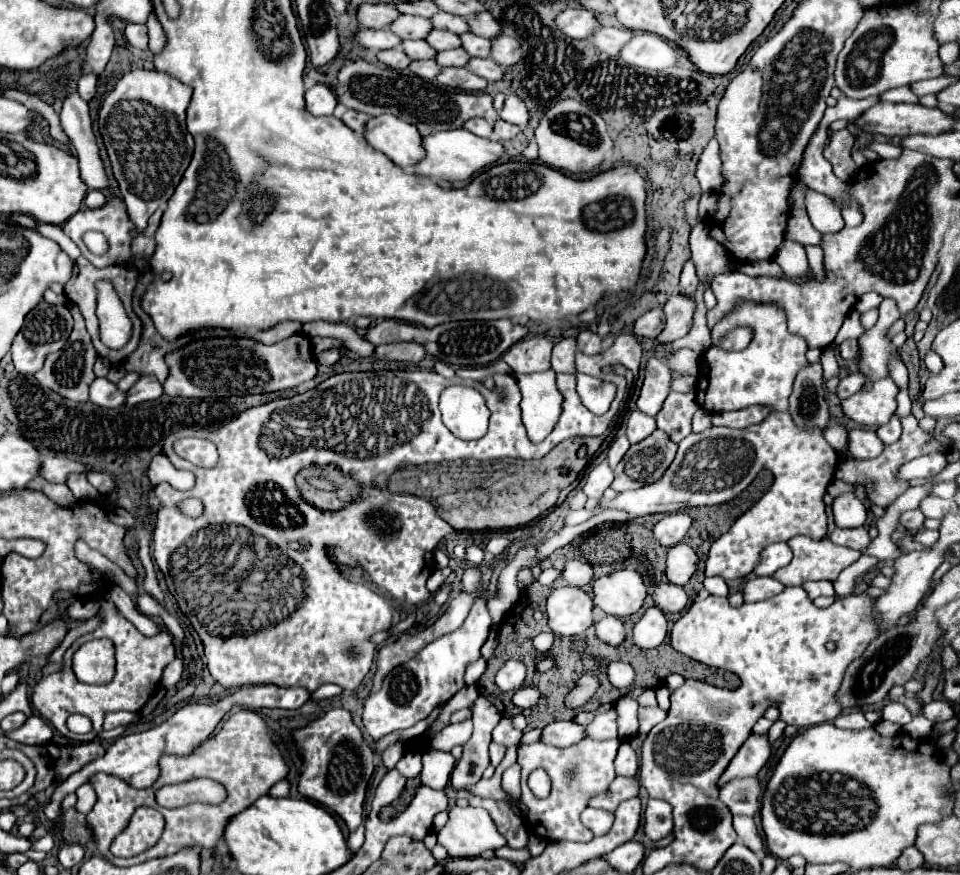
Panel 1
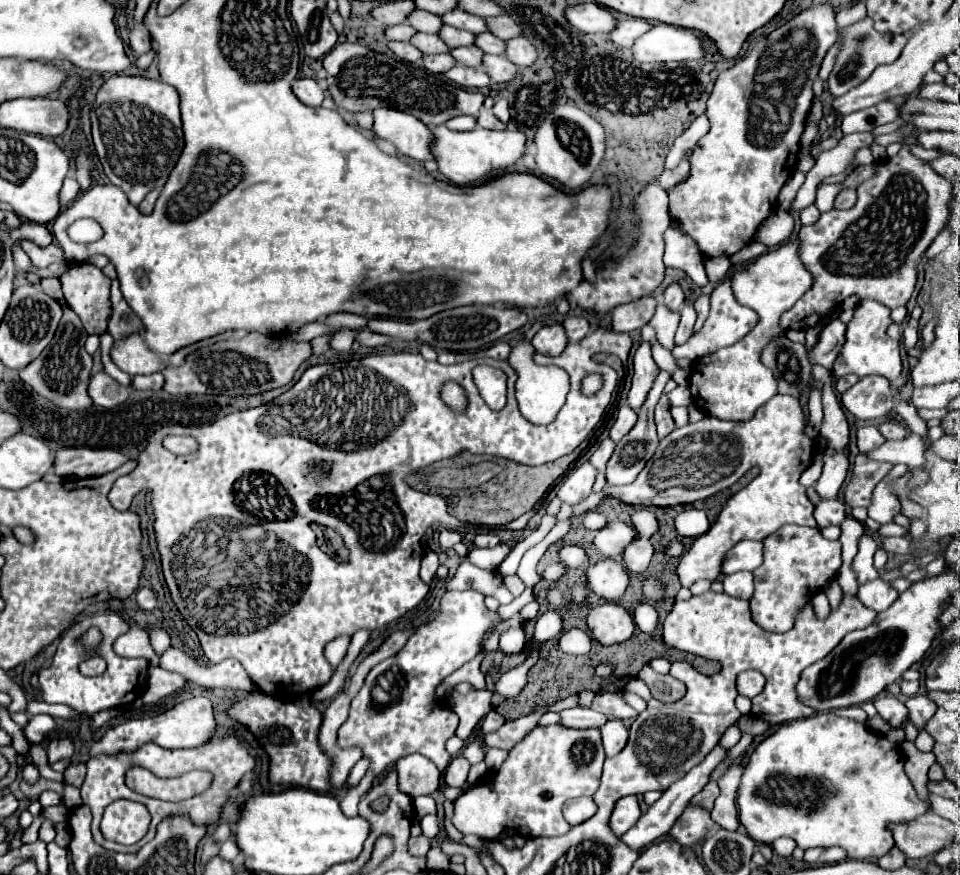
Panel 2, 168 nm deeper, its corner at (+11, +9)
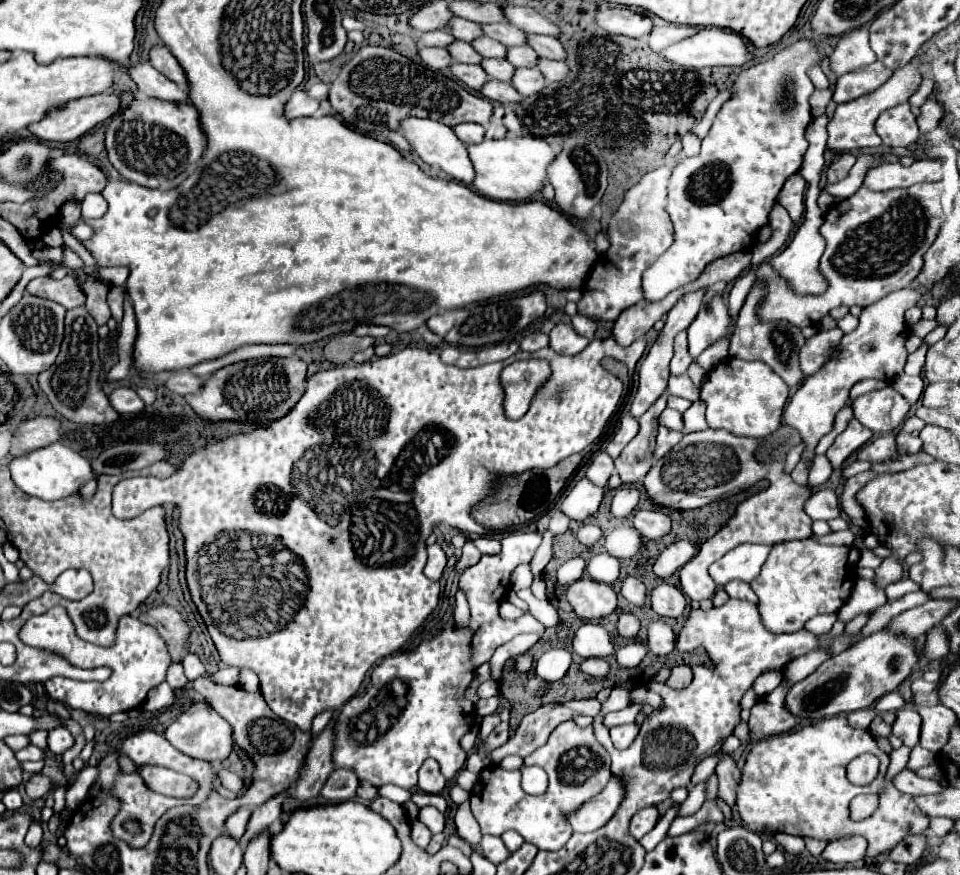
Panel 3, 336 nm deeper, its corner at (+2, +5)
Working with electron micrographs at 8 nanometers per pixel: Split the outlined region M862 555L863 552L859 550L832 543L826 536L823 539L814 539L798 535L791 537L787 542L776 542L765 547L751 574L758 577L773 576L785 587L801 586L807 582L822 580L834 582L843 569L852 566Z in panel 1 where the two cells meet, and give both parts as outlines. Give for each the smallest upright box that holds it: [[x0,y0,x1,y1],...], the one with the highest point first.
[[773,535,863,587],[751,542,792,576]]

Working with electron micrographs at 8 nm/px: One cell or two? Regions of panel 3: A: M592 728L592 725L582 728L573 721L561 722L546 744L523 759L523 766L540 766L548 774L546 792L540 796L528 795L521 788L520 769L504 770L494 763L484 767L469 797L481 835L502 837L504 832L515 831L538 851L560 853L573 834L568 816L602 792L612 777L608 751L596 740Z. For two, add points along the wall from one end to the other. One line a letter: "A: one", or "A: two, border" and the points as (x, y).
A: one

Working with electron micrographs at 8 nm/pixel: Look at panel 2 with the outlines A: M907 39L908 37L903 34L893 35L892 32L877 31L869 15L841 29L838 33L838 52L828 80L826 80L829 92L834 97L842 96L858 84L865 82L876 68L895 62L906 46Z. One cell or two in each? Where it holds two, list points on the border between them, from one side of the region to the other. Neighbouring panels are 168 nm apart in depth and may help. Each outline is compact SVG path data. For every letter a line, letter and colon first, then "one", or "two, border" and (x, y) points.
A: one

